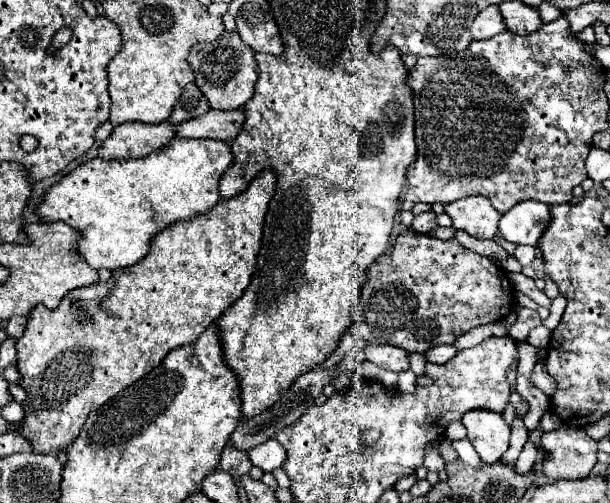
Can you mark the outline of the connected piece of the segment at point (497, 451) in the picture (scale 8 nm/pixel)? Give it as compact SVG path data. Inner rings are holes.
M484 408L472 410L464 414L462 424L466 426L468 440L472 442L482 462L494 464L508 450L510 426L506 424L502 414Z

